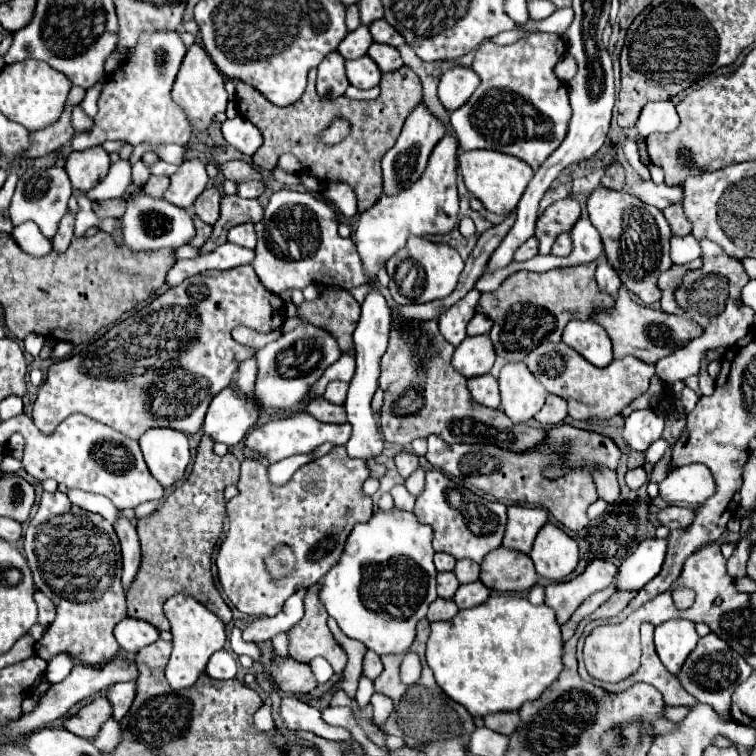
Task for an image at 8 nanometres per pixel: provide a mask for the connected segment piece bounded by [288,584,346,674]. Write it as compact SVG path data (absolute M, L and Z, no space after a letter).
M318 584L312 586L312 596L304 598L304 616L302 620L290 628L290 646L288 652L294 660L310 662L316 656L322 656L330 662L336 674L342 674L346 666L346 654L332 638L328 626L328 612L318 602Z

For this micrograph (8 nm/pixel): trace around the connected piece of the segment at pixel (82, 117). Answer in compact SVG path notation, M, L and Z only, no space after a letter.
M72 110L70 122L72 122L72 128L76 126L76 130L78 130L78 132L92 128L92 118L88 118L88 116L86 116L82 110L78 110L78 114L76 114L76 120L74 120L74 110Z

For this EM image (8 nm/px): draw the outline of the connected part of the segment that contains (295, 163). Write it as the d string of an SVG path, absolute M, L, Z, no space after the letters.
M283 154L278 160L278 167L290 173L298 173L302 170L302 164L292 154Z

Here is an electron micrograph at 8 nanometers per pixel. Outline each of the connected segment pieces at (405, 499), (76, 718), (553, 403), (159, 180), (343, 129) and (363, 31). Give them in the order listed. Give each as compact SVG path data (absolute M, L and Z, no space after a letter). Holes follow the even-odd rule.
M396 486L394 490L390 490L394 502L396 502L396 508L398 510L412 510L414 508L414 496L406 490L406 486ZM398 488L398 490L396 490Z
M100 696L96 700L92 700L90 704L82 706L74 716L70 716L66 722L64 722L64 728L70 730L72 734L76 736L82 736L82 738L94 738L102 724L112 716L112 706L110 706L110 700L106 696Z
M550 394L550 396L546 398L544 408L534 416L534 420L540 422L542 426L556 426L556 424L562 424L566 416L568 416L568 406L566 406L566 402L564 402L560 396Z
M150 176L150 180L144 184L144 192L154 198L162 198L164 190L168 188L168 182L168 176Z
M336 120L324 134L322 134L322 140L328 142L328 144L336 144L338 140L346 138L350 132L350 124L346 120Z
M358 26L354 32L348 32L348 36L340 42L338 52L350 60L350 58L360 58L368 52L372 44L372 34L368 30L368 26Z

